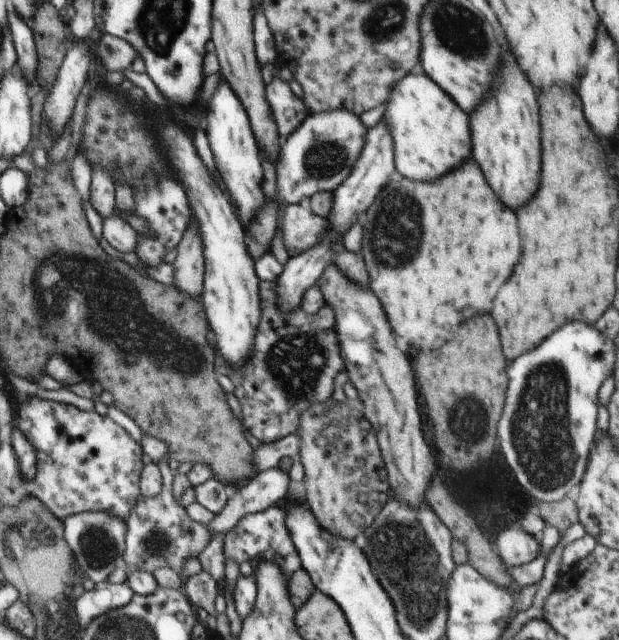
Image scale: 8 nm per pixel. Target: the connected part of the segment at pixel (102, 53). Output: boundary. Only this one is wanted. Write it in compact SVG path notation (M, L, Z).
M104 33L100 38L97 55L108 71L125 71L138 56L137 50L127 40L110 33Z

